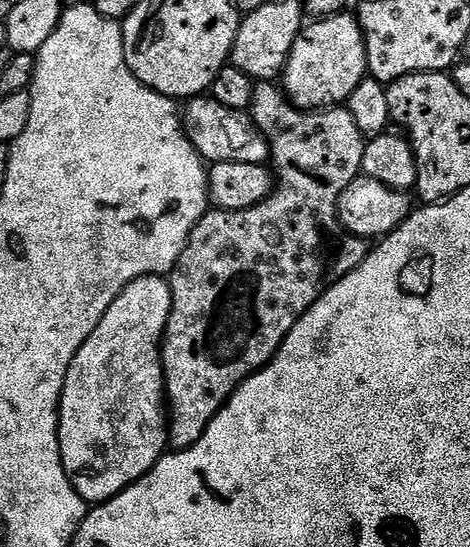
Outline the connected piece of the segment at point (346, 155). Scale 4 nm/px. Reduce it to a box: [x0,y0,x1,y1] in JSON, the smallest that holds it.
[162,81,370,450]

